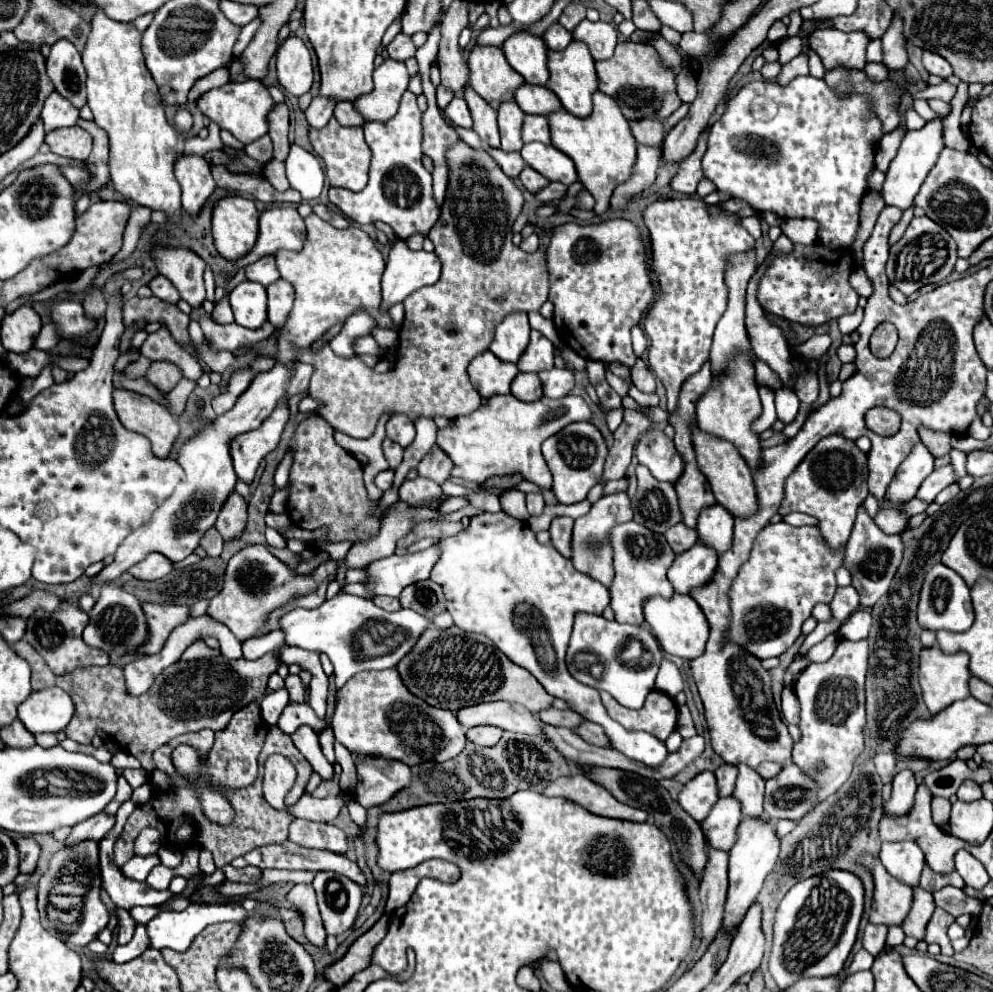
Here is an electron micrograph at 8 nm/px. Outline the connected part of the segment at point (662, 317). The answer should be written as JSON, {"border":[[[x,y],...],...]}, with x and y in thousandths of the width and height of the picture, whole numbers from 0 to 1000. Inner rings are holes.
{"border":[[[706,200],[658,204],[646,214],[656,240],[656,274],[664,284],[664,296],[650,317],[648,333],[656,345],[654,369],[672,393],[674,415],[682,411],[688,385],[714,365],[718,333],[732,308],[728,282],[732,256],[748,254],[760,246],[744,222],[763,214],[740,200],[722,207],[729,216],[714,216],[714,208]]]}

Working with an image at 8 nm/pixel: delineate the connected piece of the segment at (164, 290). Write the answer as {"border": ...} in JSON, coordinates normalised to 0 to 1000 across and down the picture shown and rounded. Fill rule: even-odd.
{"border":[[[156,278],[152,284],[150,284],[150,290],[154,292],[154,296],[170,306],[178,306],[180,304],[180,294],[178,290],[172,286],[172,282],[168,282],[166,278]]]}

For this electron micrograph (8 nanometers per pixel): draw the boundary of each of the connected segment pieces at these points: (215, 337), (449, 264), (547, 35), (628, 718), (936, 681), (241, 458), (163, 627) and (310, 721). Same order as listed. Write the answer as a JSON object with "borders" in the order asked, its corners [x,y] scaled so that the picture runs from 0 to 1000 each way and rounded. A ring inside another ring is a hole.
{"borders":[[[[202,321],[200,327],[206,335],[206,341],[212,345],[212,351],[223,351],[223,353],[237,353],[241,349],[261,345],[271,341],[277,335],[277,329],[271,325],[267,325],[261,333],[249,333],[241,327],[221,329],[212,321]]],[[[462,141],[450,153],[450,167],[452,167],[452,185],[448,194],[448,204],[444,208],[444,220],[458,220],[454,224],[440,222],[434,230],[431,240],[438,247],[437,254],[445,265],[444,280],[440,286],[428,288],[416,296],[412,296],[408,306],[408,323],[402,333],[402,359],[398,371],[390,377],[380,377],[372,373],[362,359],[345,361],[339,359],[331,349],[323,355],[315,357],[311,351],[303,355],[303,363],[315,367],[315,385],[311,389],[311,397],[321,403],[325,409],[321,417],[337,431],[355,442],[372,442],[378,435],[378,427],[386,415],[410,415],[414,423],[420,419],[448,419],[458,421],[482,411],[484,399],[474,389],[470,379],[472,365],[488,355],[494,347],[494,339],[498,327],[507,323],[517,313],[543,313],[553,298],[553,270],[551,270],[551,246],[555,242],[555,232],[549,230],[545,236],[543,252],[539,256],[529,256],[521,250],[515,240],[515,228],[525,216],[527,210],[527,196],[519,188],[519,183],[507,175],[503,165],[492,157],[490,151],[478,151],[470,143]]],[[[559,22],[559,24],[555,24],[555,26],[547,32],[547,40],[549,40],[551,48],[555,48],[555,50],[567,50],[567,48],[571,48],[571,44],[577,40],[577,36],[575,36],[575,32],[569,30],[563,22]]],[[[664,696],[654,698],[646,716],[627,714],[611,698],[605,698],[605,706],[611,714],[611,720],[631,736],[648,736],[668,748],[682,734],[682,710],[676,702]]],[[[938,651],[938,653],[927,655],[927,661],[925,661],[925,692],[927,692],[927,698],[930,698],[930,706],[932,706],[938,720],[944,720],[946,716],[954,714],[956,710],[976,702],[978,677],[976,677],[974,669],[976,669],[974,657],[952,659],[952,657],[948,657],[946,651]]],[[[283,403],[277,409],[275,417],[259,433],[241,440],[241,444],[233,448],[235,470],[241,484],[245,484],[247,488],[255,486],[261,466],[267,462],[267,458],[277,454],[277,450],[281,448],[289,423],[291,423],[291,407],[289,403]]],[[[142,607],[142,613],[148,623],[150,633],[150,645],[140,651],[138,655],[130,659],[156,659],[164,653],[166,645],[170,643],[172,635],[190,623],[188,611],[176,611],[176,609],[154,609],[154,607]]],[[[291,710],[285,718],[283,718],[283,722],[281,722],[281,728],[279,728],[279,732],[287,738],[287,740],[295,740],[301,732],[313,732],[319,740],[323,740],[327,734],[329,734],[329,730],[327,728],[321,728],[321,724],[319,724],[319,720],[311,714],[311,712],[307,712],[307,710]]]]}

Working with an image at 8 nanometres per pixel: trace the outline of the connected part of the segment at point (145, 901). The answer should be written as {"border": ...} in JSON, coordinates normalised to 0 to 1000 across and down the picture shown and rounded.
{"border":[[[136,808],[122,810],[122,815],[116,821],[116,825],[118,825],[116,835],[112,835],[112,839],[100,849],[104,897],[108,897],[112,907],[124,917],[132,917],[136,913],[160,913],[160,911],[166,911],[170,905],[174,905],[172,897],[160,899],[160,897],[152,895],[148,889],[132,887],[128,883],[124,883],[120,873],[114,871],[114,851],[122,843],[126,829],[134,821],[136,815],[138,815]]]}

